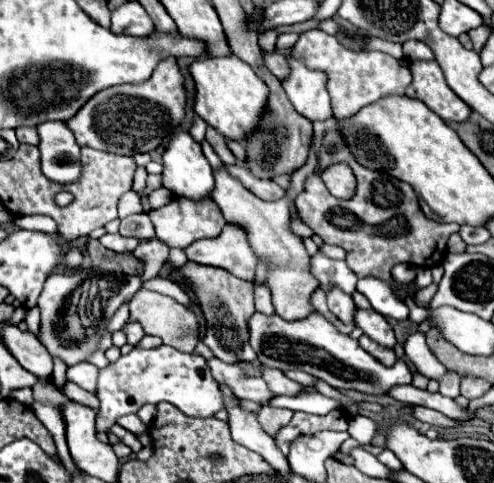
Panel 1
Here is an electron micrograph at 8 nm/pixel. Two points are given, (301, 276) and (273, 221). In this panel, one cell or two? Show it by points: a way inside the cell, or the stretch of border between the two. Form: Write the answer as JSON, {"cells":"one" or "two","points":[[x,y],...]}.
{"cells":"one","points":[[298,262]]}

